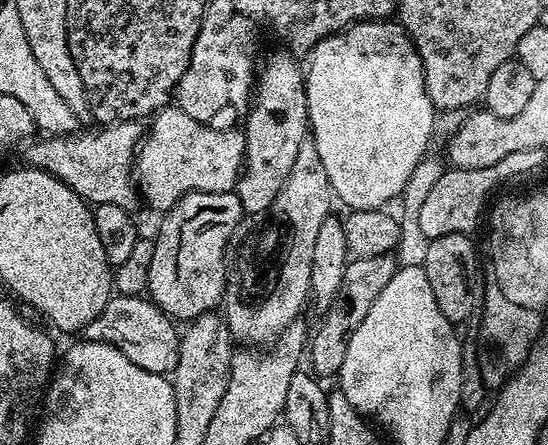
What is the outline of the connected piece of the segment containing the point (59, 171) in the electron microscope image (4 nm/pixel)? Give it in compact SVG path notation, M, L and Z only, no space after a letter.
M126 119L124 123L108 123L106 126L102 128L103 132L99 131L87 131L91 129L83 129L80 130L78 133L74 135L49 135L44 134L42 137L35 137L30 140L22 148L23 155L25 158L26 166L28 167L39 167L43 171L47 171L53 177L57 177L63 183L67 183L73 189L73 193L77 193L82 199L87 200L88 204L91 205L98 205L100 203L108 203L109 205L121 205L121 209L125 209L126 211L134 212L136 210L135 206L140 206L141 203L141 195L140 192L137 190L137 183L136 180L133 178L133 168L136 166L137 163L137 148L140 146L141 140L144 138L145 131L136 120L134 119Z

